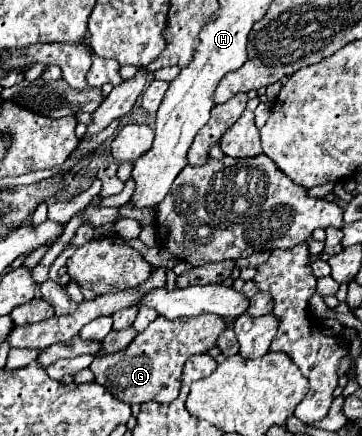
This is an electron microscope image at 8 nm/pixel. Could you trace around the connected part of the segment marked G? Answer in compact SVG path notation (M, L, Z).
M213 314L177 318L177 320L167 320L163 316L157 316L145 328L145 332L135 336L135 340L125 350L95 358L89 368L97 384L105 386L115 398L127 404L143 404L149 400L171 402L179 394L181 370L185 360L195 354L205 354L209 348L213 348L223 328L225 328L225 320Z

